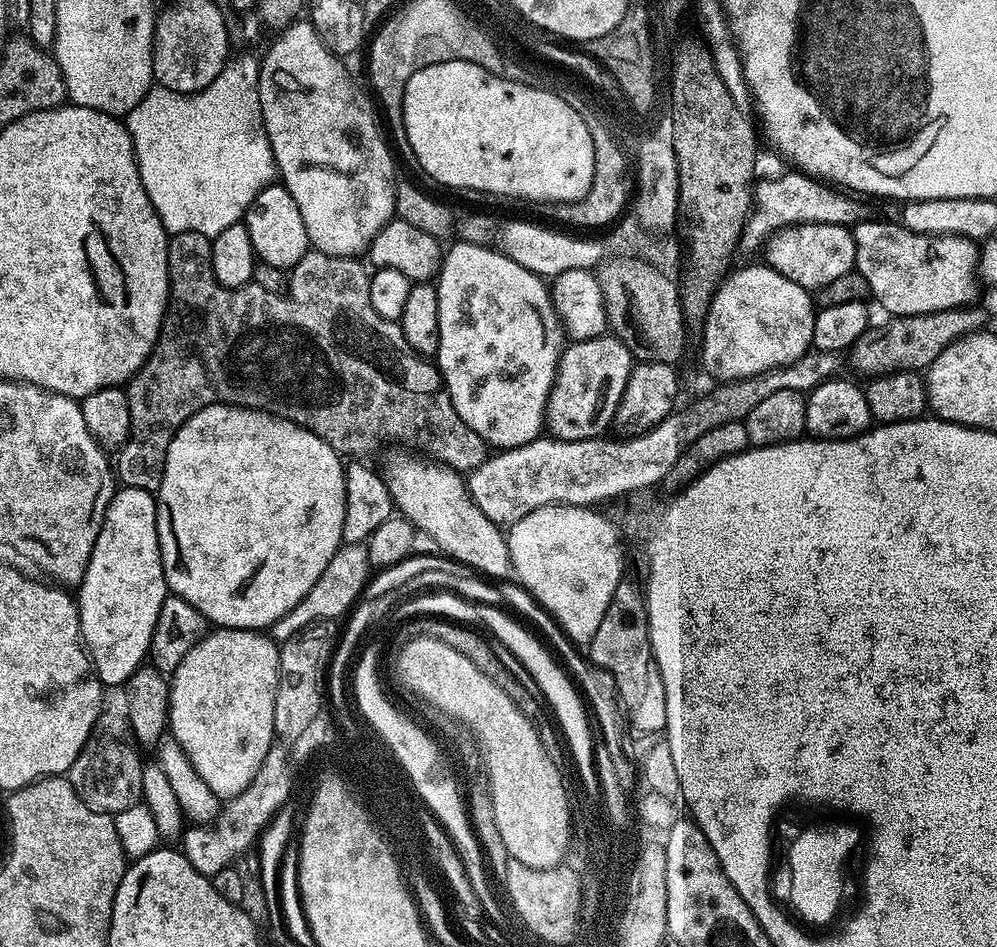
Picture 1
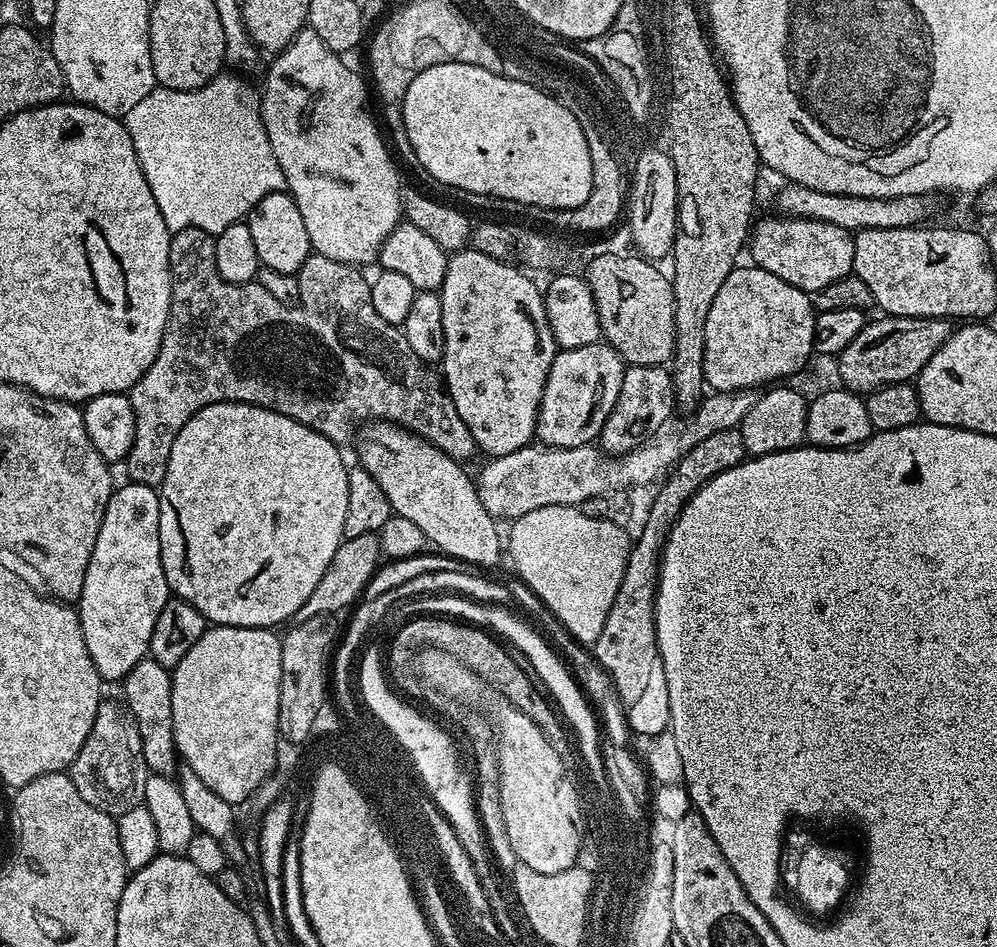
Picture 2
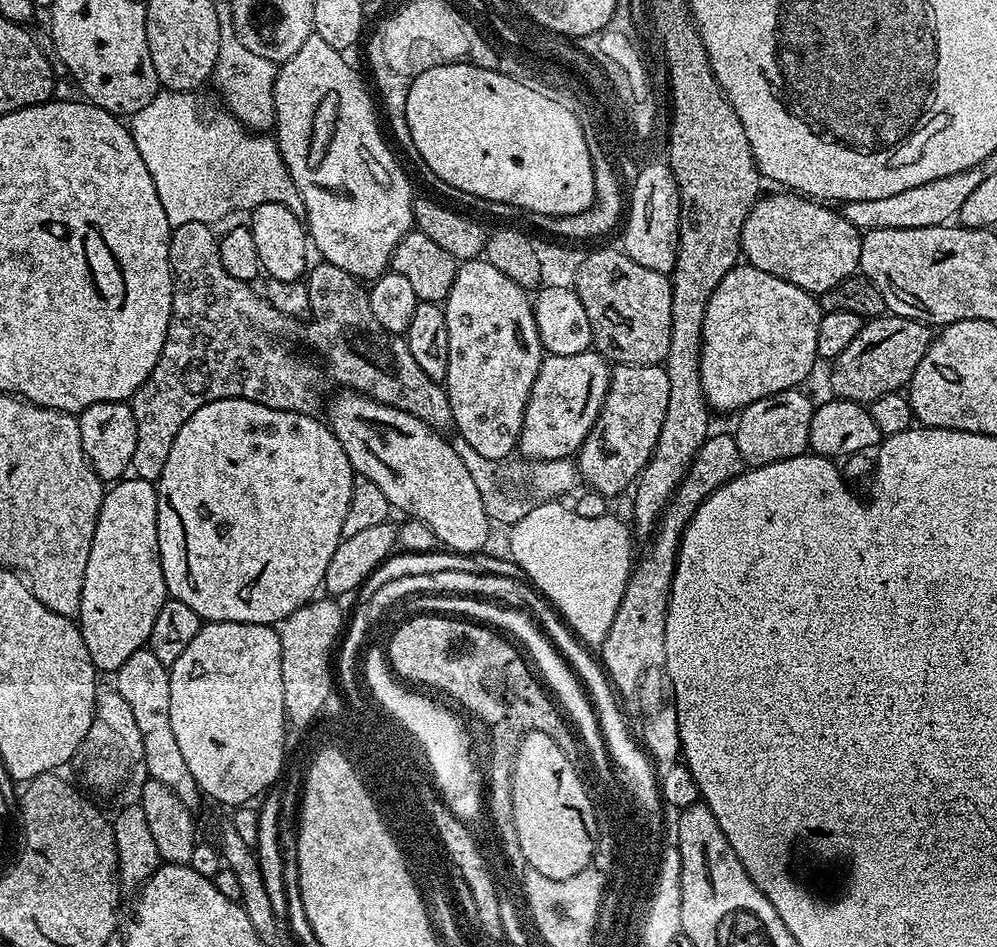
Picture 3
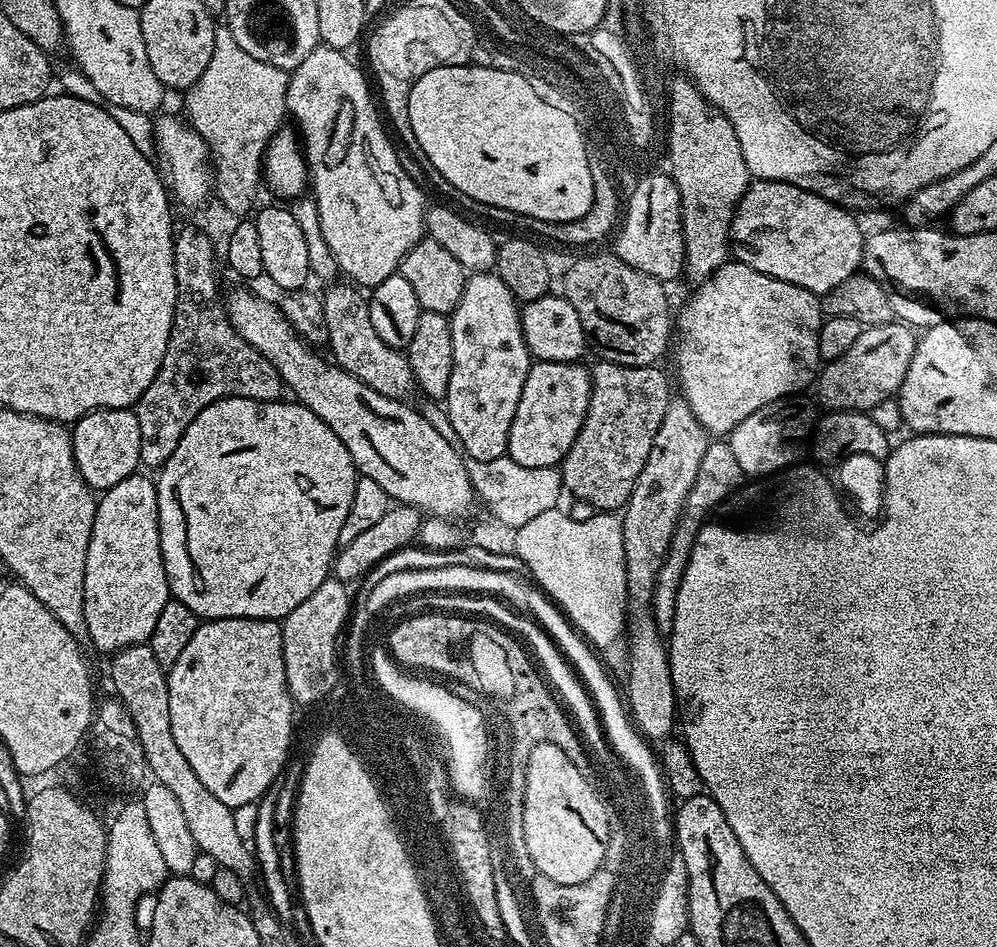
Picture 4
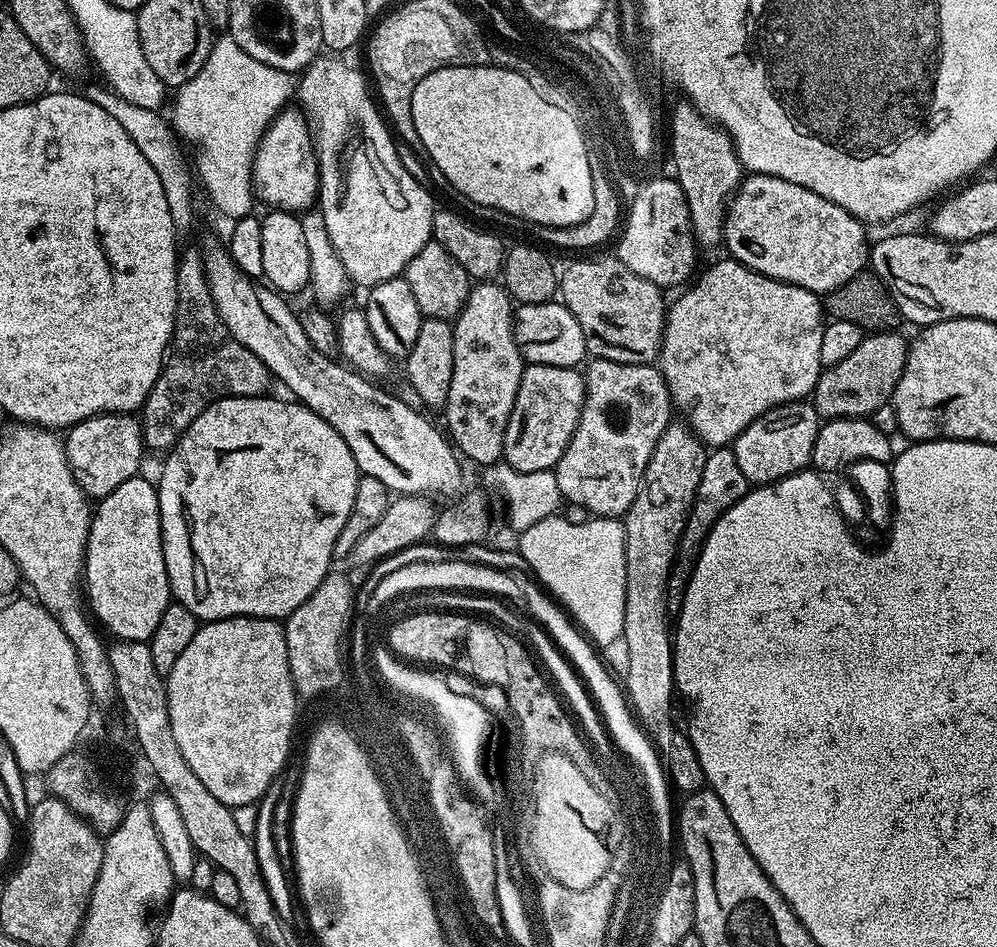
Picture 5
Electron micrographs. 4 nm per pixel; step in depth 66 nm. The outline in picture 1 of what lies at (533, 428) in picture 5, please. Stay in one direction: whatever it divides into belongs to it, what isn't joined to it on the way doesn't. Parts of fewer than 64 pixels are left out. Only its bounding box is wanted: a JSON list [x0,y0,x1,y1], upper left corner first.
[546,334,632,440]

